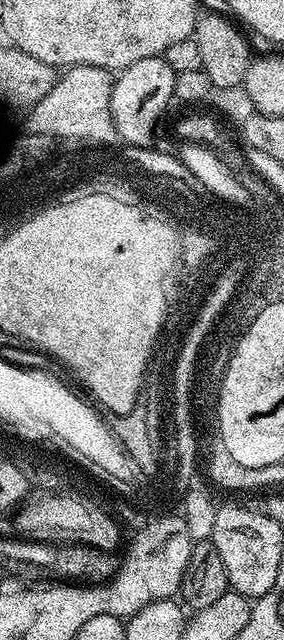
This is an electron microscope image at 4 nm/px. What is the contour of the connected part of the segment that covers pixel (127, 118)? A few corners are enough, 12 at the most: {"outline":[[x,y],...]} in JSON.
{"outline":[[164,55],[116,73],[111,118],[126,145],[148,148],[177,73]]}

